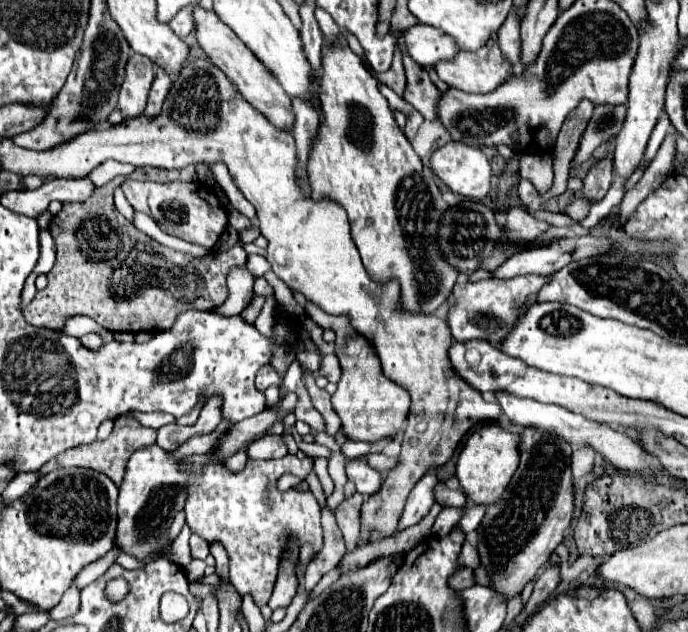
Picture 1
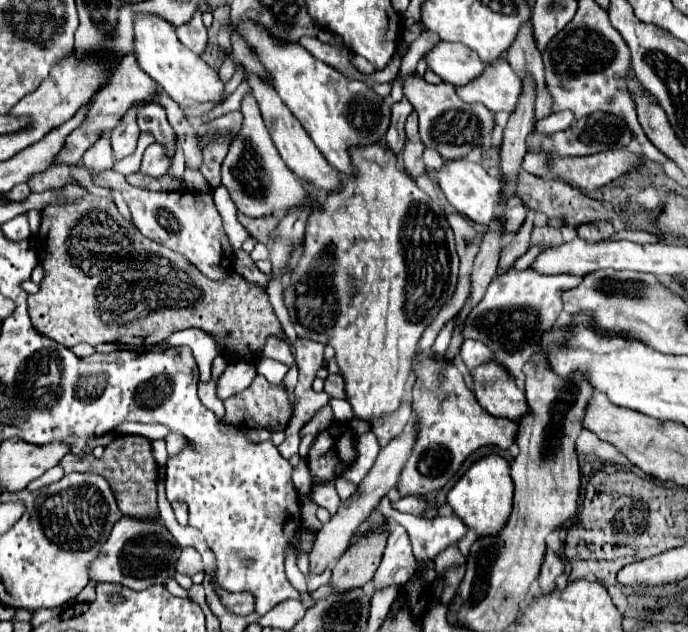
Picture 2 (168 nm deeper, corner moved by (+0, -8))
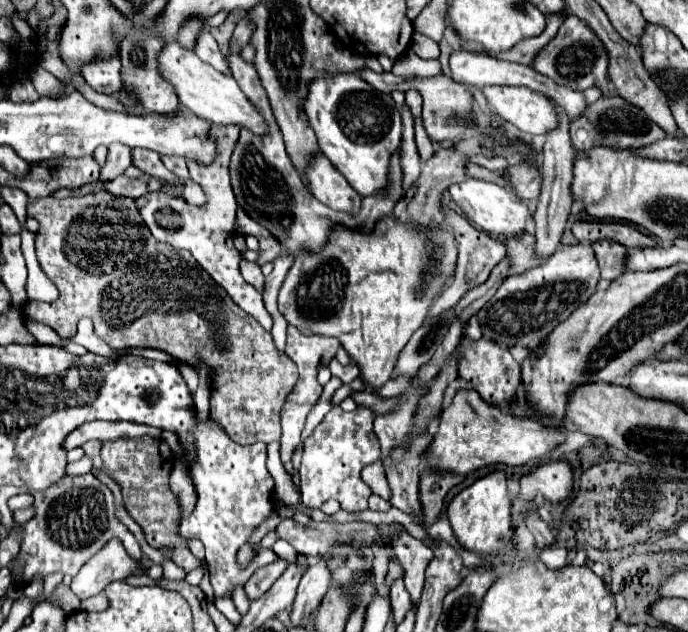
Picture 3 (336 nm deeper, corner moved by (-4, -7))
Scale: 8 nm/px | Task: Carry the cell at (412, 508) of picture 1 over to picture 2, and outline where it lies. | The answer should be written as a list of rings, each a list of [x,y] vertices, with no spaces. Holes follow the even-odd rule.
[[[392,522],[390,524],[390,536],[384,550],[384,558],[374,574],[372,590],[382,590],[386,586],[404,586],[416,572],[416,558],[412,554],[410,538],[406,530]]]

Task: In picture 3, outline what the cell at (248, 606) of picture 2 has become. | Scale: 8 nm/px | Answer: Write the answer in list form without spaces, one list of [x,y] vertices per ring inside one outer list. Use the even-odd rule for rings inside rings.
[[[280,559],[280,561],[276,561],[276,565],[266,565],[264,569],[258,569],[258,571],[248,579],[248,583],[244,585],[244,591],[246,591],[248,599],[250,599],[250,601],[260,599],[260,597],[276,583],[276,579],[284,573],[286,567],[288,567],[288,563],[286,563],[284,559]]]

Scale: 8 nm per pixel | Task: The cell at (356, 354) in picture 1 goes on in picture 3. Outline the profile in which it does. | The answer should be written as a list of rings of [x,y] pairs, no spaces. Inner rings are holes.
[[[386,215],[382,217],[376,227],[372,231],[362,231],[362,229],[354,229],[354,227],[346,227],[346,225],[336,225],[332,229],[332,235],[328,239],[328,243],[324,245],[322,251],[300,251],[296,255],[296,261],[280,289],[280,295],[278,295],[278,309],[280,313],[286,317],[286,321],[290,325],[294,325],[296,329],[300,329],[300,333],[304,335],[334,335],[336,339],[340,339],[342,347],[346,349],[346,353],[352,357],[352,361],[358,365],[360,369],[360,379],[366,383],[366,387],[370,391],[376,391],[380,389],[394,373],[396,369],[396,363],[398,363],[398,355],[400,351],[404,349],[404,345],[408,343],[408,339],[412,337],[412,333],[422,327],[422,323],[428,319],[428,311],[434,303],[434,299],[444,291],[444,287],[448,287],[452,281],[454,281],[454,271],[456,271],[456,255],[458,255],[458,249],[456,249],[456,239],[452,237],[452,233],[444,227],[444,225],[438,225],[434,223],[432,229],[430,227],[416,227],[414,223],[410,221],[400,221],[396,219],[394,215]]]

